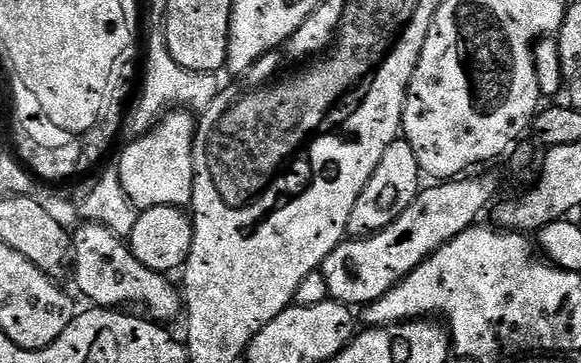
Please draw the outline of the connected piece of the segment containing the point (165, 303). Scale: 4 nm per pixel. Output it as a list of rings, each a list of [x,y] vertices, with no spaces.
[[[98,223],[80,224],[80,228],[73,233],[74,266],[73,278],[75,277],[80,291],[91,301],[94,306],[101,309],[117,309],[125,307],[127,303],[143,305],[147,312],[156,322],[168,323],[183,311],[182,292],[168,280],[162,272],[147,269],[145,265],[131,253],[128,244],[118,235],[111,233],[105,226]]]

